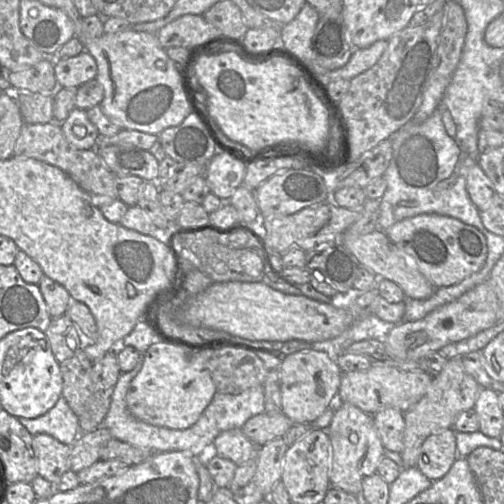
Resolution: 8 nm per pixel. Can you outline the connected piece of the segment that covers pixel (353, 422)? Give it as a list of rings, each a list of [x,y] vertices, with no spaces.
[[[345,403],[339,410],[335,410],[329,427],[323,430],[327,430],[331,442],[329,468],[331,487],[342,489],[350,494],[362,492],[363,479],[376,473],[381,458],[385,456],[385,448],[372,415],[355,405]]]

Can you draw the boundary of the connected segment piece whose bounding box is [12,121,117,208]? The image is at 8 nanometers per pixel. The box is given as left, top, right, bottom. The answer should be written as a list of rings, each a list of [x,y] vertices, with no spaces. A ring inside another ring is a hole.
[[[37,123],[22,126],[20,135],[13,148],[13,157],[33,158],[58,167],[67,173],[91,198],[93,204],[100,208],[117,199],[115,176],[109,170],[96,149],[82,150],[76,148],[65,138],[60,123]]]

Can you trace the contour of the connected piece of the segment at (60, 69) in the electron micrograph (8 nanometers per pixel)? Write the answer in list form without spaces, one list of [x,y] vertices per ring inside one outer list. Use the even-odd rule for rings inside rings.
[[[84,50],[74,57],[54,59],[54,71],[58,87],[79,87],[96,78],[97,63],[95,58]]]

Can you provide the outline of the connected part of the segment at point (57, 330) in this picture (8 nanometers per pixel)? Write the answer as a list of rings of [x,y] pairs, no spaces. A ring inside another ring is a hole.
[[[67,315],[52,319],[44,333],[59,364],[72,358],[78,350],[81,350],[77,329]]]

